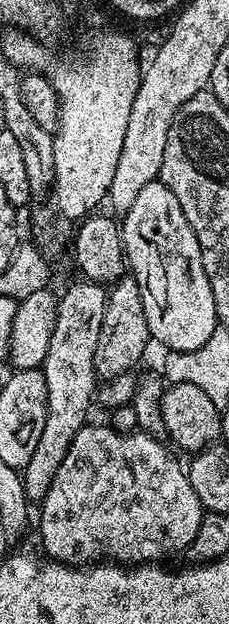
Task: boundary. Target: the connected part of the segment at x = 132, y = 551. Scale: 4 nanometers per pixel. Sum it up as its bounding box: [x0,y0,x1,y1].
[37,423,205,567]

